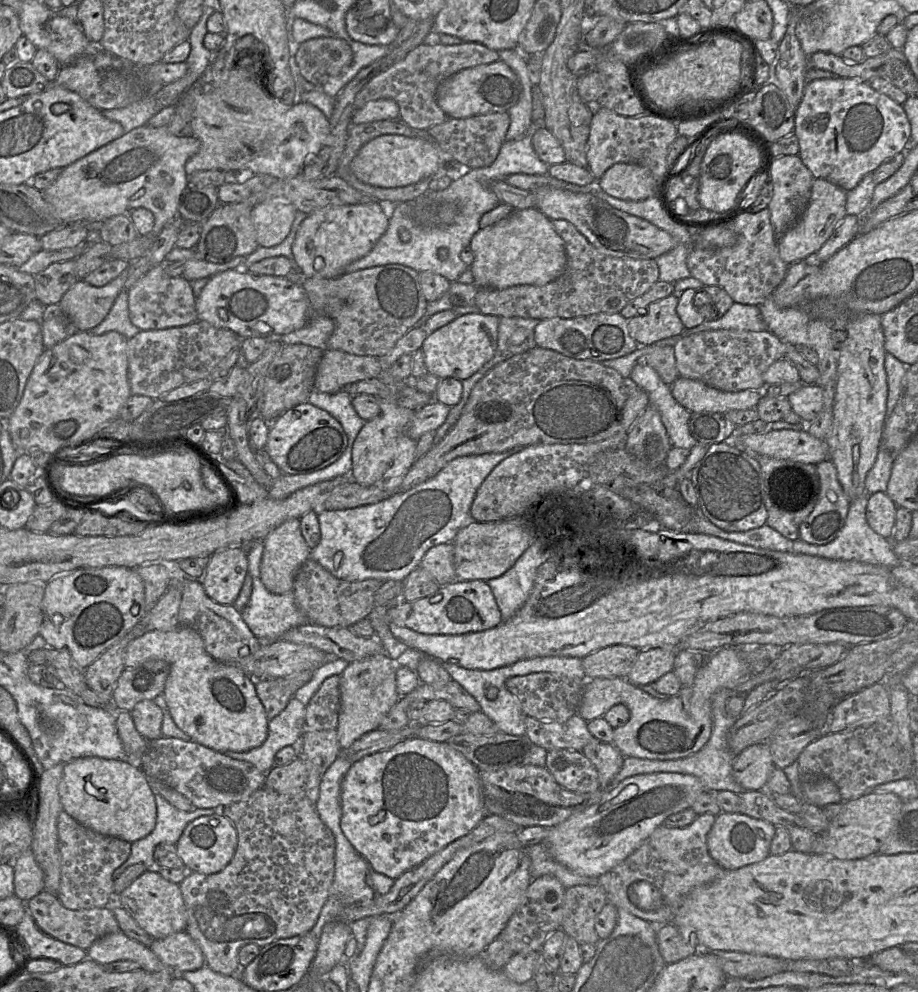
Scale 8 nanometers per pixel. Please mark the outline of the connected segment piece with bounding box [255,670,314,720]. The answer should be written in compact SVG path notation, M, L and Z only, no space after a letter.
M305 670L287 677L256 680L256 693L267 719L271 720L280 714L295 693L312 679L313 674L314 671Z

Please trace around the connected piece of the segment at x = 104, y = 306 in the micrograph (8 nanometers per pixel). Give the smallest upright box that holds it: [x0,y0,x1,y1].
[59,270,127,331]

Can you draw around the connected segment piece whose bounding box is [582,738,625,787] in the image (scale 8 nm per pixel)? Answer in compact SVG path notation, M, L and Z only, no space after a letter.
M594 738L582 750L598 772L601 787L608 786L621 770L625 756L613 743L606 743Z

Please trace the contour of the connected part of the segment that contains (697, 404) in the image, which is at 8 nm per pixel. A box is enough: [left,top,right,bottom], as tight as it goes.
[671,377,763,412]

